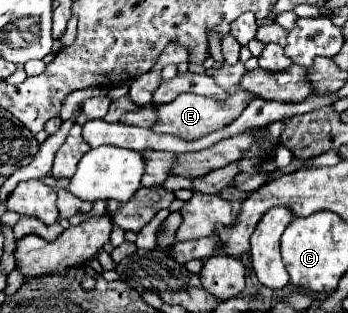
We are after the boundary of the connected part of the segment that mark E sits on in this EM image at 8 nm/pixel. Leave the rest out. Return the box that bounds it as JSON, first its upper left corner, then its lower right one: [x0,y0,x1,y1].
[151,85,253,141]

